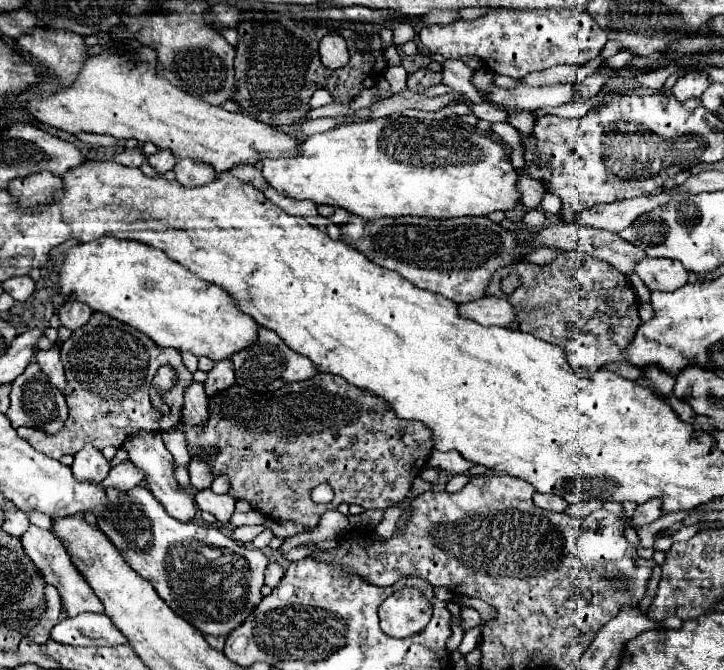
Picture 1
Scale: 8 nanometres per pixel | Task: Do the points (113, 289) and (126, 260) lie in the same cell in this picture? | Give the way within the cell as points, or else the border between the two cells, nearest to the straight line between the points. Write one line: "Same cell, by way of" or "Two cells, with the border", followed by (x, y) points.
Same cell, by way of (118, 275)

